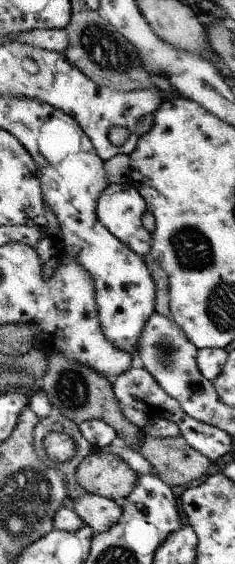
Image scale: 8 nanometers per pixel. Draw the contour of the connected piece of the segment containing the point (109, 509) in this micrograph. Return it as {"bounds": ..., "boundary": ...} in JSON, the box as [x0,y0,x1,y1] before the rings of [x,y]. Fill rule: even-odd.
{"bounds":[62,494,121,534],"boundary":[[[94,494],[80,495],[80,497],[68,496],[67,498],[68,501],[64,502],[62,507],[67,508],[68,505],[72,505],[80,519],[92,527],[95,534],[108,531],[112,525],[120,521],[121,501],[112,501],[112,499]]]}

